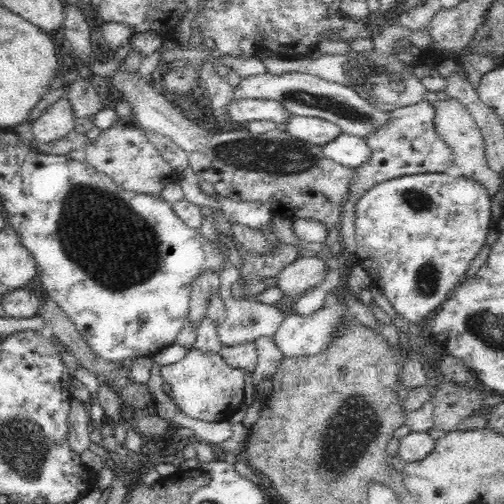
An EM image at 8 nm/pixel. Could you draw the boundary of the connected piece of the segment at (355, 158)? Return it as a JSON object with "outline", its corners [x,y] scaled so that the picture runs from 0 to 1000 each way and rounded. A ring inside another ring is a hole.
{"outline":[[[675,266],[667,278],[637,294],[641,310],[681,329],[706,333],[734,317],[734,294],[714,270]]]}

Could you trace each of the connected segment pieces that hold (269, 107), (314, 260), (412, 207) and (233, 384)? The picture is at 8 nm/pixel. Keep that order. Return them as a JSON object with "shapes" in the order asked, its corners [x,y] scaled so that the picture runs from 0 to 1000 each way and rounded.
{"shapes":[[[[460,192],[450,210],[450,234],[458,242],[486,250],[490,244],[516,238],[538,240],[548,248],[569,248],[583,230],[558,202],[524,194]]],[[[599,504],[593,514],[579,520],[575,528],[567,528],[546,548],[548,569],[562,579],[562,587],[601,583],[639,562],[649,540],[647,516],[637,504]]],[[[857,341],[794,349],[794,353],[782,353],[782,357],[754,361],[754,365],[734,373],[722,389],[714,389],[714,395],[706,399],[702,407],[702,448],[710,524],[730,540],[742,565],[758,571],[758,579],[762,579],[774,603],[784,611],[788,623],[810,635],[823,655],[893,587],[901,571],[915,563],[919,558],[917,548],[931,536],[937,516],[954,498],[956,488],[964,484],[964,466],[978,448],[974,440],[974,399],[968,377],[938,355],[923,351],[899,353],[887,343]]],[[[379,690],[349,722],[317,728],[323,758],[337,762],[345,806],[357,819],[409,837],[464,835],[482,817],[486,788],[484,732],[460,730],[429,698]]]]}

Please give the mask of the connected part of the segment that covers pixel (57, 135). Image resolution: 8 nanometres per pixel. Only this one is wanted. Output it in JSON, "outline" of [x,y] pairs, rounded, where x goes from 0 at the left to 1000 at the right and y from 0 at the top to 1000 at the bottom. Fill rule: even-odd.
{"outline":[[[125,190],[87,218],[77,234],[58,244],[63,246],[71,284],[103,284],[105,280],[127,276],[149,254],[147,220],[131,190]]]}

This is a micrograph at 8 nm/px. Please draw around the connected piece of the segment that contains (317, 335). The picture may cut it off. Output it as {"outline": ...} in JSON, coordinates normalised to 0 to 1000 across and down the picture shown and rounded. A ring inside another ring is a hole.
{"outline":[[[683,601],[633,611],[607,627],[571,625],[542,663],[565,714],[615,706],[641,696],[661,673],[661,659],[690,625]]]}

